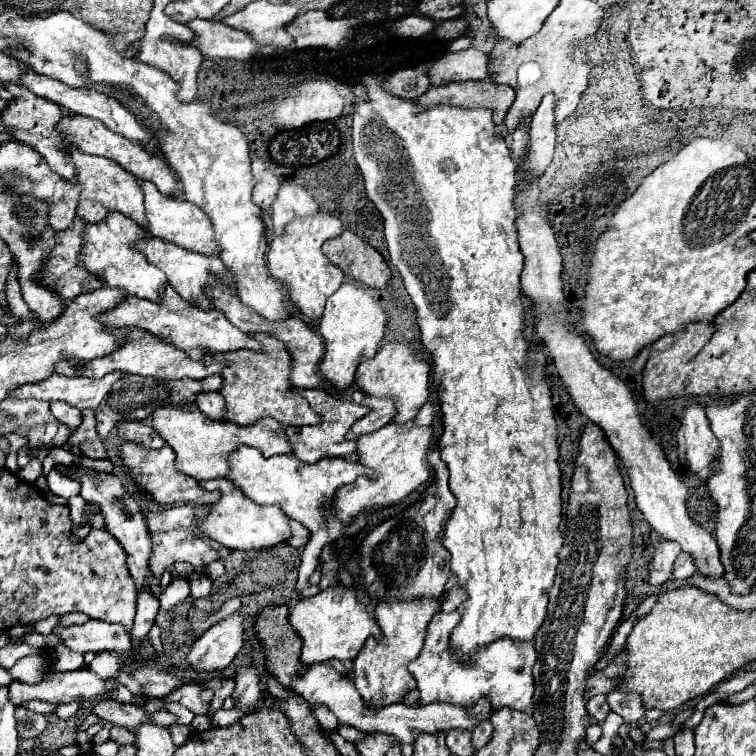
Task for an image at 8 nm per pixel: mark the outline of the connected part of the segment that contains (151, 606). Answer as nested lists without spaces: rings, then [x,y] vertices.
[[[140,591],[138,593],[138,611],[136,611],[136,619],[134,619],[134,629],[132,629],[132,639],[142,641],[150,627],[154,625],[158,613],[158,599],[150,593],[150,591]]]

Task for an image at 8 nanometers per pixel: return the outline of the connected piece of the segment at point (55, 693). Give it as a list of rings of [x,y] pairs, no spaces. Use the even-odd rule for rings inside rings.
[[[76,669],[68,673],[48,673],[40,685],[28,685],[22,681],[10,683],[8,699],[18,707],[32,699],[50,701],[50,703],[70,703],[74,699],[94,699],[102,697],[112,689],[112,681],[102,681],[88,669]]]

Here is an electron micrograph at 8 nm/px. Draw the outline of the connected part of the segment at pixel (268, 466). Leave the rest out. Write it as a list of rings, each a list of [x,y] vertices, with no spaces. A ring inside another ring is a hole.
[[[240,445],[240,449],[236,449],[236,453],[232,453],[232,457],[228,457],[228,467],[230,473],[226,479],[230,479],[236,487],[242,489],[242,493],[246,497],[250,497],[254,503],[258,505],[278,505],[290,519],[302,523],[308,531],[310,531],[310,541],[304,547],[302,553],[302,563],[300,563],[300,573],[298,573],[298,585],[296,585],[296,595],[290,601],[290,609],[294,609],[294,605],[300,601],[298,591],[308,587],[308,577],[314,573],[316,565],[318,565],[318,555],[322,551],[322,547],[326,543],[332,543],[340,537],[348,537],[348,535],[356,535],[360,533],[370,519],[374,517],[374,513],[362,513],[360,517],[356,517],[356,521],[348,527],[344,527],[340,523],[340,519],[334,515],[334,509],[330,507],[330,517],[324,517],[324,509],[320,507],[320,501],[332,501],[334,493],[338,487],[346,485],[346,483],[354,483],[356,477],[360,475],[368,475],[372,477],[372,469],[360,465],[360,463],[352,463],[346,459],[336,459],[336,457],[324,457],[318,463],[302,463],[298,461],[294,455],[276,455],[276,457],[264,457],[258,449],[252,449],[248,445]]]

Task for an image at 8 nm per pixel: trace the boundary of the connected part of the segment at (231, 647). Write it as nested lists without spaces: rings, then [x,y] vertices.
[[[234,613],[224,621],[210,627],[202,637],[192,643],[186,657],[188,667],[198,673],[214,673],[216,669],[226,669],[244,643],[242,613]]]

